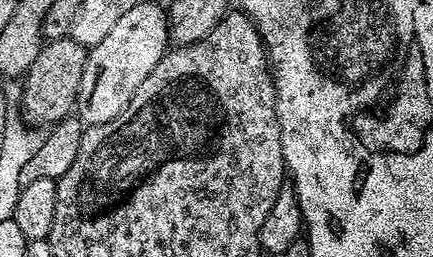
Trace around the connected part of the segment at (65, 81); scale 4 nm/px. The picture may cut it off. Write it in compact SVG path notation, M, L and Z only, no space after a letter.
M70 36L62 37L56 41L47 41L42 46L36 61L32 63L25 74L25 81L27 83L23 87L25 91L25 107L33 118L39 121L47 121L46 123L54 123L63 120L65 117L72 116L79 100L81 75L85 71L88 52L88 46L71 40Z

